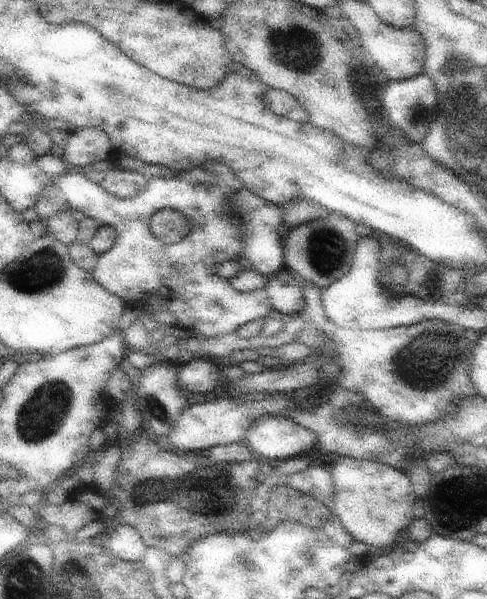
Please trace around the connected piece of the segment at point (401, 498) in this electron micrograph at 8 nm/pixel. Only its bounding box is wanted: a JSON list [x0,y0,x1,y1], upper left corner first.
[329,455,417,553]

